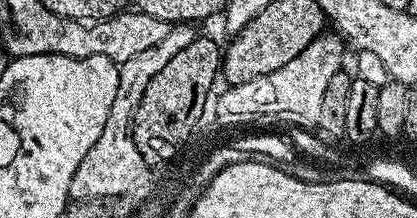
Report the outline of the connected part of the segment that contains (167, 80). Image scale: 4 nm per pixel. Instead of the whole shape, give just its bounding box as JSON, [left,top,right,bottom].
[133,34,223,165]

